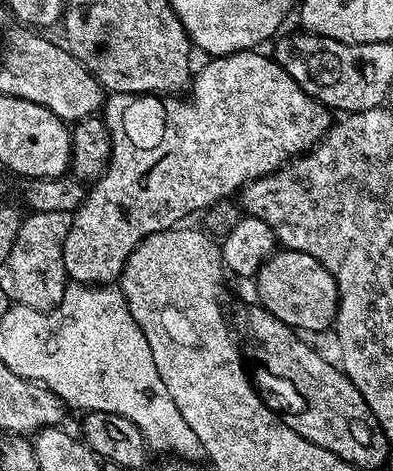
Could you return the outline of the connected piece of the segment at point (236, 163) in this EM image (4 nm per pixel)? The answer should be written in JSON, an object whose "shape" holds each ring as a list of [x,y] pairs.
{"shape":[[[258,49],[238,50],[235,54],[224,54],[210,59],[208,66],[198,67],[193,81],[189,87],[191,102],[182,102],[184,99],[179,96],[160,96],[157,94],[111,94],[106,99],[102,107],[103,122],[107,125],[107,134],[111,137],[111,154],[109,150],[109,161],[106,163],[103,175],[99,178],[99,183],[88,189],[87,196],[83,200],[82,206],[71,215],[71,227],[67,230],[67,235],[63,241],[63,263],[68,279],[72,283],[81,286],[101,286],[111,284],[119,277],[120,270],[123,269],[123,263],[131,255],[132,251],[149,236],[153,236],[162,230],[170,230],[178,227],[182,218],[189,219],[195,216],[199,211],[213,205],[215,201],[223,198],[230,199],[240,188],[253,181],[254,178],[260,178],[266,174],[272,174],[273,171],[282,166],[284,162],[295,157],[296,154],[303,154],[310,150],[320,138],[326,134],[327,130],[333,124],[332,111],[313,96],[305,93],[287,72],[285,72],[274,60],[274,57],[267,58]]]}

